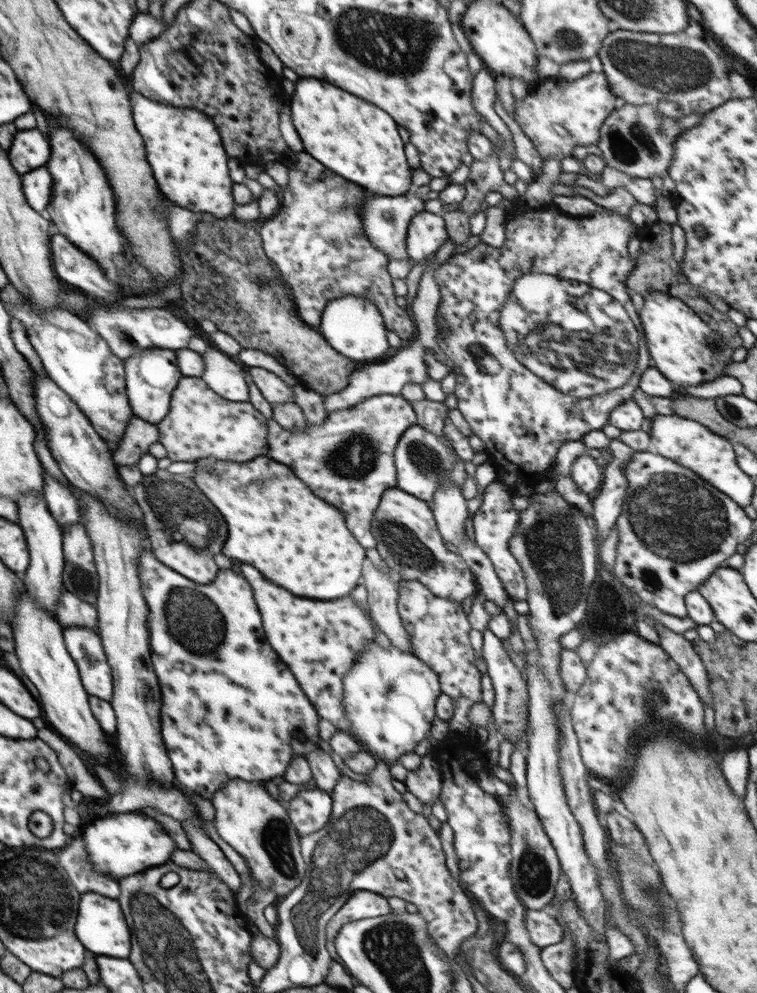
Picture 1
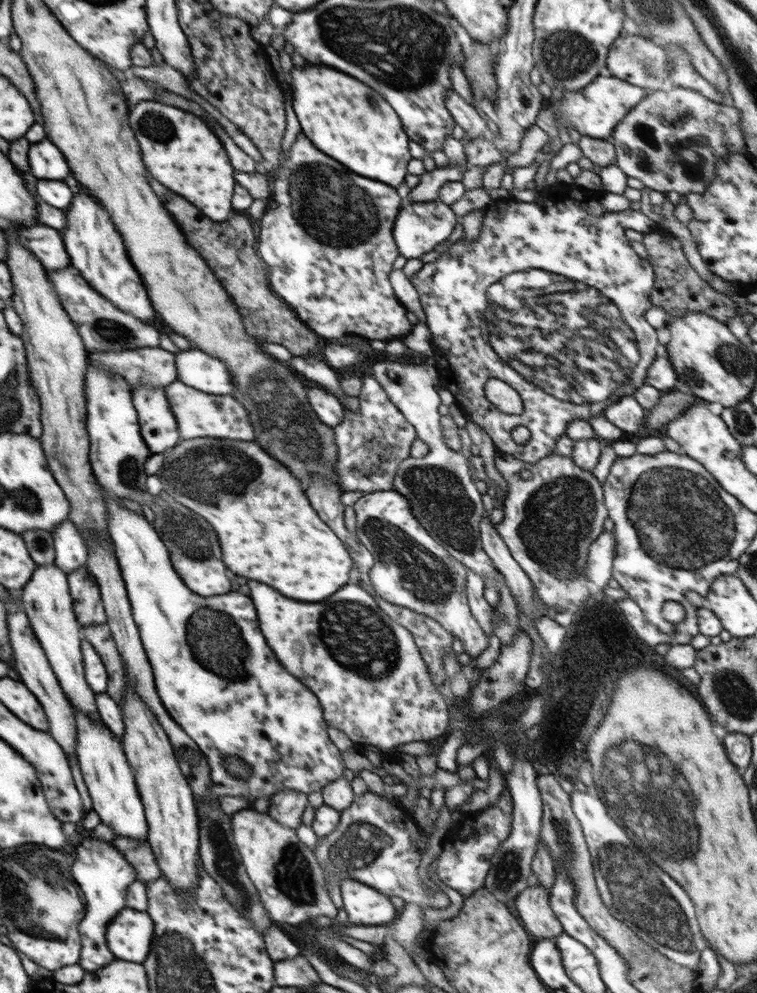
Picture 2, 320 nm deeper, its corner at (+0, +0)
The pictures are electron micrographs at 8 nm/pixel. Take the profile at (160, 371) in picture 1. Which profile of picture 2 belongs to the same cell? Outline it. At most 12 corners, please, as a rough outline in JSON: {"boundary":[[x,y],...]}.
{"boundary":[[137,386],[132,398],[150,453],[180,434],[165,389]]}

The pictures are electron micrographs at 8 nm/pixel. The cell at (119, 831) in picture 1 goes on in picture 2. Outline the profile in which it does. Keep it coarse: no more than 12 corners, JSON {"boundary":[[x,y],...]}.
{"boundary":[[110,842],[76,849],[73,881],[84,894],[80,966],[114,960],[106,926],[125,908],[134,867]]}

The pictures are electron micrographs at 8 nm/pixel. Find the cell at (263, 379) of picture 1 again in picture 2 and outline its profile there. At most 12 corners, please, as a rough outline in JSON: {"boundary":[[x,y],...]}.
{"boundary":[[321,386],[307,389],[314,414],[325,426],[344,421],[338,397]]}

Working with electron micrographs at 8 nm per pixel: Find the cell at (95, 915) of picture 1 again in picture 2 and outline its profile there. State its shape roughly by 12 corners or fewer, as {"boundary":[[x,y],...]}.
{"boundary":[[124,908],[108,926],[116,958],[142,965],[154,922]]}

